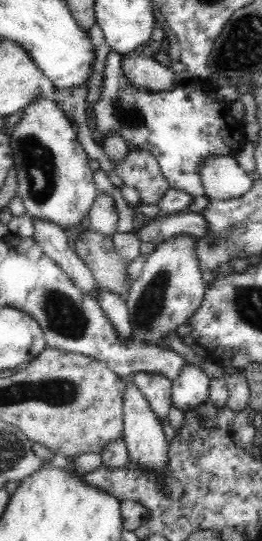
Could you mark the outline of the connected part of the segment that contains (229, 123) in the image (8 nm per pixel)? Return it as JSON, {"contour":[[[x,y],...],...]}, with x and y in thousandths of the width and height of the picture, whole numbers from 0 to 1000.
{"contour":[[[420,94],[397,129],[389,177],[359,196],[366,237],[382,248],[458,244],[477,262],[565,279],[603,298],[618,325],[634,327],[645,349],[718,357],[729,370],[786,364],[760,329],[760,307],[809,287],[901,290],[939,262],[931,229],[882,214],[874,196],[832,177],[836,161],[790,146],[683,152],[649,170],[553,170],[515,163],[477,140],[466,100]]]}

